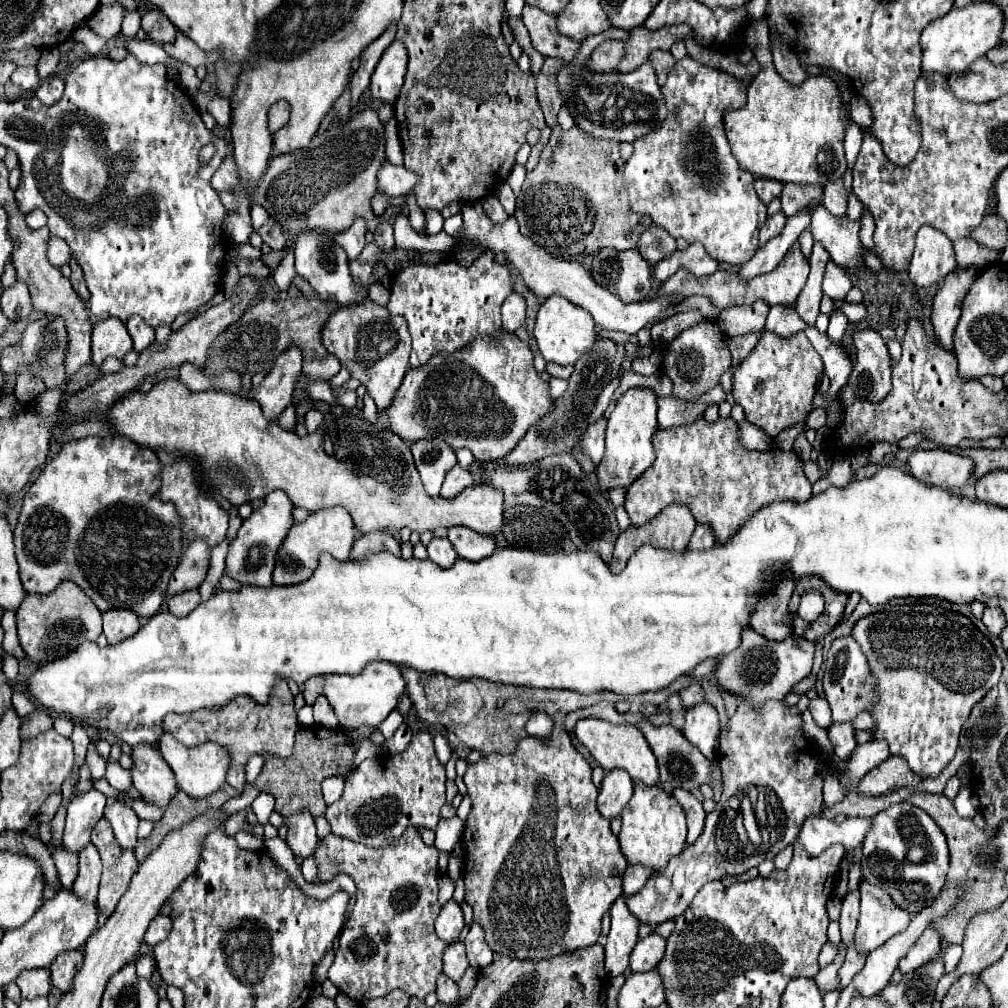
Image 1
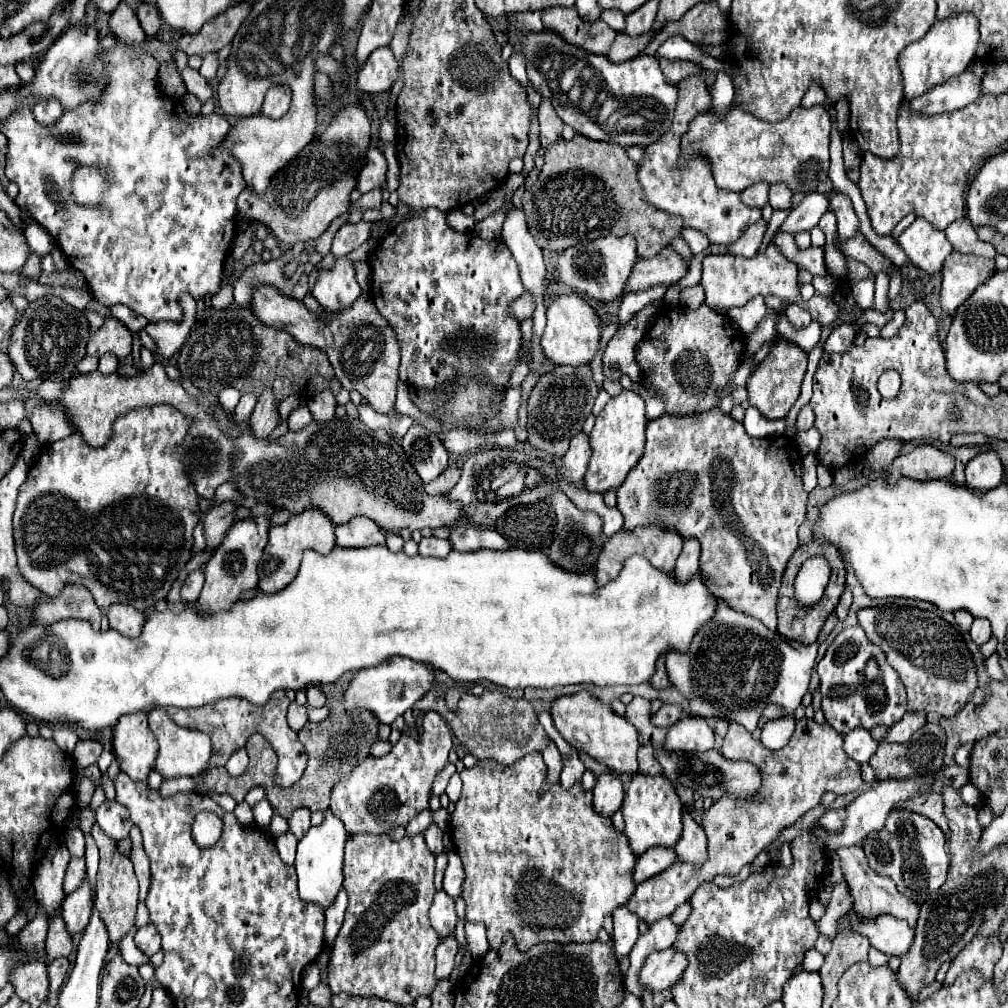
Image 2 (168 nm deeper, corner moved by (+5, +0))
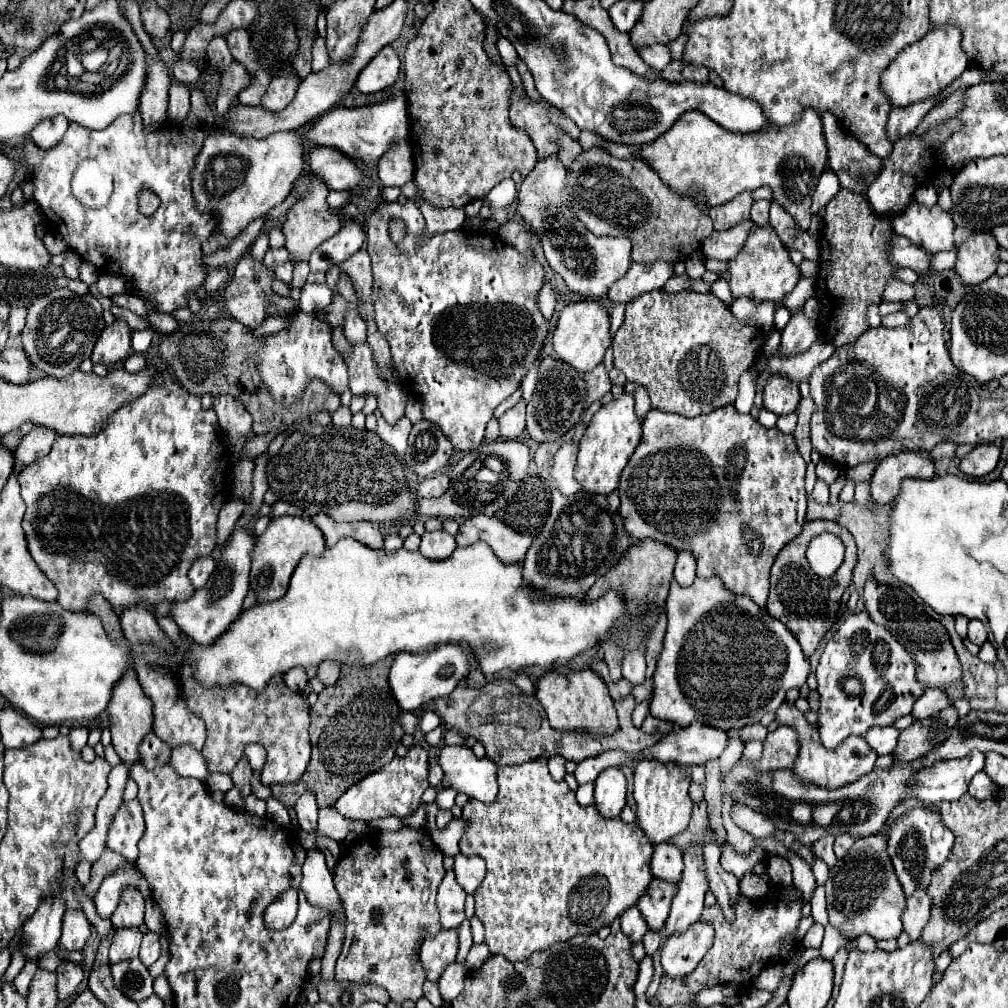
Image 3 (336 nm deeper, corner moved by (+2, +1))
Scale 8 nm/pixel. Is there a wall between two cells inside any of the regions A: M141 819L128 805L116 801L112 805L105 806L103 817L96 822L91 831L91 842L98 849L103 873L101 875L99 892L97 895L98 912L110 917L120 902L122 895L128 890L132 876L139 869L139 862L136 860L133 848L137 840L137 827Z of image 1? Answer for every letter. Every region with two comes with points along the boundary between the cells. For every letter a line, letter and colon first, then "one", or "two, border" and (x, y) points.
A: two, border (103, 815), (117, 841), (122, 846), (132, 850)

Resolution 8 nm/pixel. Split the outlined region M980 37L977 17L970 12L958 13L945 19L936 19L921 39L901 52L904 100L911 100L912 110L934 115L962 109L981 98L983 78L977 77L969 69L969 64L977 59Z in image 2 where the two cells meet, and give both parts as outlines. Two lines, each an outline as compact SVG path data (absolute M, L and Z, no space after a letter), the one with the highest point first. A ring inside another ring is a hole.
M970 12L958 13L945 19L936 19L935 23L921 39L914 41L901 52L900 68L904 100L914 100L936 85L945 84L951 77L964 73L977 55L980 43L978 19Z
M968 68L964 73L949 78L945 84L936 85L920 97L911 100L910 107L927 115L962 109L981 98L982 84L983 78L977 77Z

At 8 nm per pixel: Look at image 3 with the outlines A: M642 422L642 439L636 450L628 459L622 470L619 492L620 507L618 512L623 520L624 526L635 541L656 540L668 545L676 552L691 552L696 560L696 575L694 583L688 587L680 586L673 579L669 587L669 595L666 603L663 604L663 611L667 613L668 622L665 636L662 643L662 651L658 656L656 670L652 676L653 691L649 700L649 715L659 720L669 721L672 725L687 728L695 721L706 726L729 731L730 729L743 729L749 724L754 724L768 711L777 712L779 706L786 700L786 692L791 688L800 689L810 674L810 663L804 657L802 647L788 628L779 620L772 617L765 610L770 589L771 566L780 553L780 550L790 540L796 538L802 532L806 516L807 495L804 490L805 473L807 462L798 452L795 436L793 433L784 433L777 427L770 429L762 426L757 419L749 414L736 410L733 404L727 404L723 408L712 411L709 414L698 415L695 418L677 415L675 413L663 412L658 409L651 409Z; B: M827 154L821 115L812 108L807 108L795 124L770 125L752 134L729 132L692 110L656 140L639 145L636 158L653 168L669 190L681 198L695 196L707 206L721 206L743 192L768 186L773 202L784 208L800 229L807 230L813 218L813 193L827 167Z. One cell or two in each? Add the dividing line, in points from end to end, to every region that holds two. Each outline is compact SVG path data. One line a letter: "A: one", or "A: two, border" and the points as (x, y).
A: two, border (697, 577), (707, 578), (715, 574), (729, 591), (734, 594), (749, 595), (764, 608)
B: one

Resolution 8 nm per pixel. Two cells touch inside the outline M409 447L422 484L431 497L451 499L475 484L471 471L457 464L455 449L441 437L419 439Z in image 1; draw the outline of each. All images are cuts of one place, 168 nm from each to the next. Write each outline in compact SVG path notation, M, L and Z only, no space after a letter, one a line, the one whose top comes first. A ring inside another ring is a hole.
M441 437L419 439L409 447L426 493L439 496L446 473L457 465L455 449Z
M457 464L446 473L439 496L451 499L462 493L464 489L471 487L471 485L475 484L474 482L471 471Z

